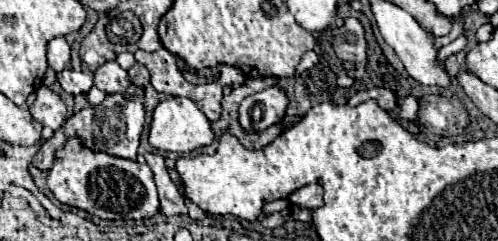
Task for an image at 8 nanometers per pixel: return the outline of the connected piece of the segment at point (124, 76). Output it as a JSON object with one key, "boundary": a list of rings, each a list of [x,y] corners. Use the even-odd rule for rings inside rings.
{"boundary":[[[106,61],[94,71],[94,85],[104,93],[126,91],[128,83],[128,71],[124,71],[116,61]]]}

